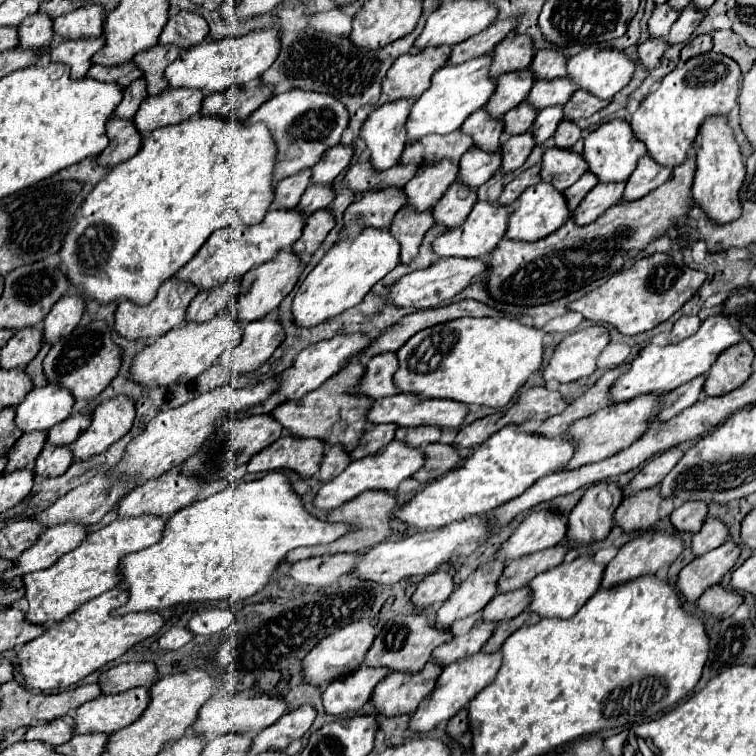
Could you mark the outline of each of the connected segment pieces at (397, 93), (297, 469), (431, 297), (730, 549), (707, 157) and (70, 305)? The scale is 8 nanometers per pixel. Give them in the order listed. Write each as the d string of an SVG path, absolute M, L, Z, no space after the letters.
M440 45L398 57L396 63L388 69L386 79L382 83L382 91L388 101L406 97L414 103L430 87L432 75L444 67L450 53L452 47Z
M282 435L276 443L266 447L266 451L254 455L248 463L248 473L290 469L302 479L308 479L318 473L322 453L324 443L318 443L318 439L294 439L290 435Z
M448 257L448 259L438 259L430 267L412 271L404 277L400 277L388 293L388 303L394 307L414 307L414 309L432 309L438 303L452 299L458 295L464 287L468 287L476 277L486 273L486 263L480 259L462 259L462 257Z
M726 541L720 547L698 555L692 563L688 563L678 577L678 591L686 597L688 603L700 599L700 595L722 581L722 577L734 567L740 555L740 545L734 541Z
M708 117L702 121L698 137L694 139L694 159L696 159L696 175L692 187L694 201L708 213L712 221L730 223L742 213L738 189L744 181L744 159L736 141L736 133L726 117Z
M64 295L44 319L44 341L54 345L70 335L84 315L84 299L80 295Z

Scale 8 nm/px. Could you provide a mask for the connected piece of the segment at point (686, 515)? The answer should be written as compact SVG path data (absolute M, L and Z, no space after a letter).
M686 501L684 505L680 505L678 509L672 511L670 519L678 531L696 533L702 527L706 515L708 515L708 503L706 501Z

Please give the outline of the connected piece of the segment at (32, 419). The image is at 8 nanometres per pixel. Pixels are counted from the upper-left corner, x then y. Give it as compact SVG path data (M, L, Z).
M60 385L34 387L16 409L16 425L24 433L50 431L72 413L74 401L74 395Z

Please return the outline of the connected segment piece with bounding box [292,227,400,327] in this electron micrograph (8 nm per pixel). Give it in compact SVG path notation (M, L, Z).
M366 227L358 237L340 239L330 247L330 251L326 251L322 261L308 273L308 277L300 285L292 303L296 325L314 327L358 305L364 299L364 295L398 263L400 263L400 243L396 237L390 235L388 227L384 229Z

